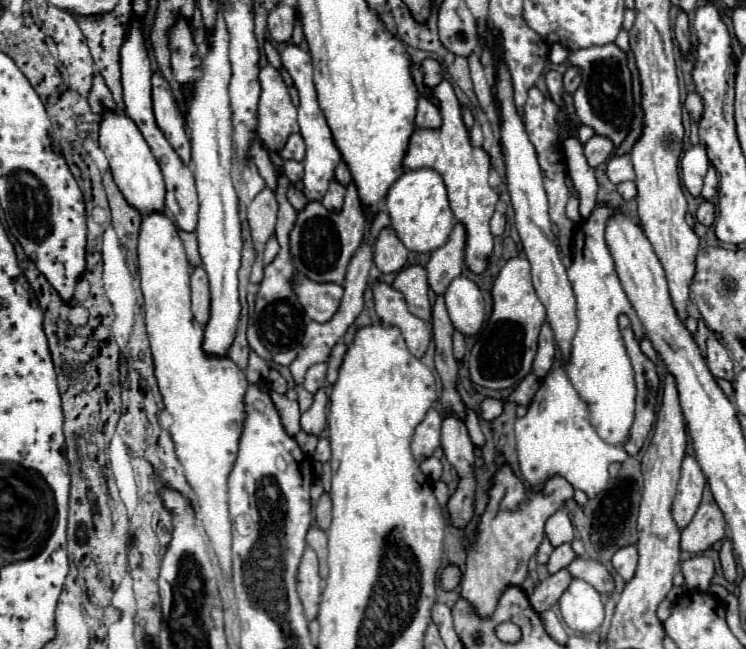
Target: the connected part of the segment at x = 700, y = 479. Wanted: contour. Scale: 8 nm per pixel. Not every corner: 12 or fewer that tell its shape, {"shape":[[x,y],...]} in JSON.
{"shape":[[692,456],[682,478],[672,516],[684,528],[698,510],[706,478]]}

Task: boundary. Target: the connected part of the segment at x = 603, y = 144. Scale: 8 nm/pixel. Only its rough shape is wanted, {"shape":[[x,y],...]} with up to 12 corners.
{"shape":[[598,134],[584,144],[588,164],[596,168],[614,150],[608,138]]}

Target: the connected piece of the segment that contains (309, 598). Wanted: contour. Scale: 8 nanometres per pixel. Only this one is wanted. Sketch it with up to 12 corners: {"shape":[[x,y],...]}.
{"shape":[[308,546],[298,570],[298,596],[308,620],[318,616],[322,578]]}

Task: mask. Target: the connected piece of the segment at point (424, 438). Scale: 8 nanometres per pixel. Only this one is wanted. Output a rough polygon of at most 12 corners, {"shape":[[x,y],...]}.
{"shape":[[430,408],[416,426],[412,454],[420,462],[440,446],[442,416]]}

